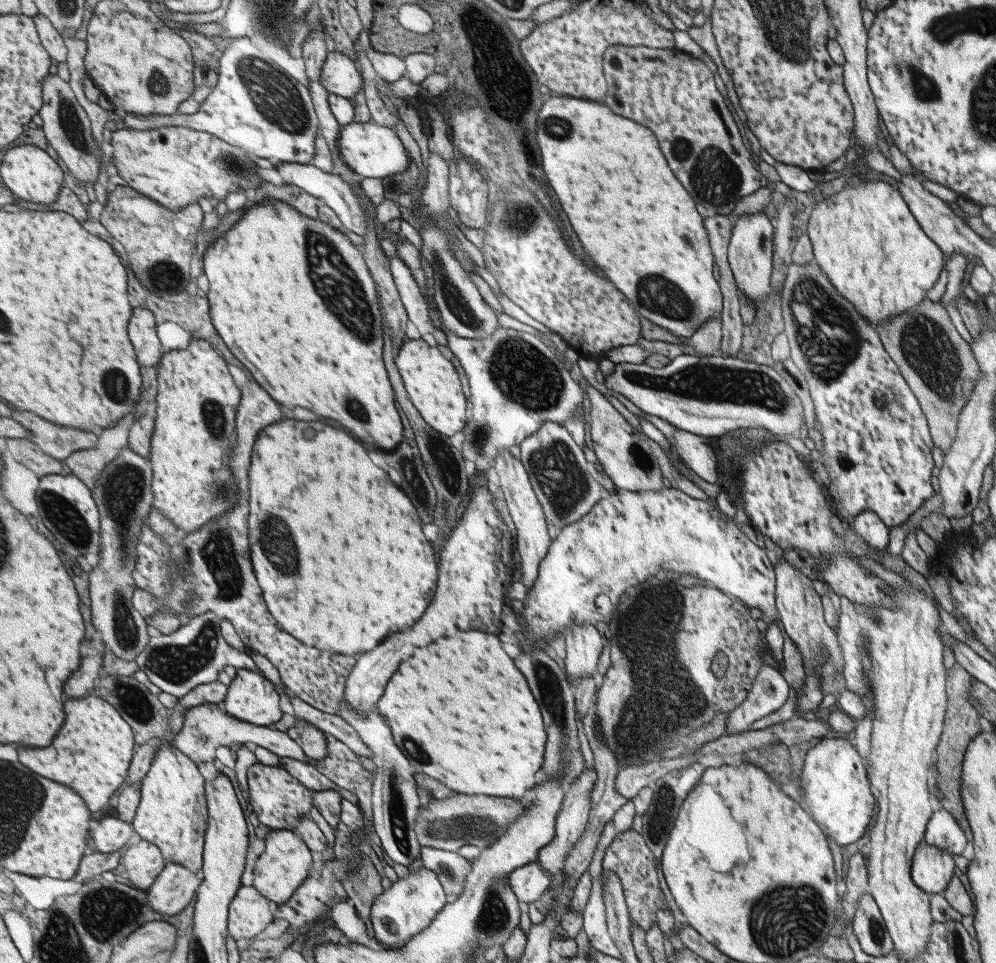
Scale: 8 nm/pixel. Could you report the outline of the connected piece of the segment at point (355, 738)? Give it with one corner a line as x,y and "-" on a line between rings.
293,693
289,696
289,701
294,708
296,718
303,717
307,722
317,725
329,736
335,736
347,743
347,746
351,747
355,755
373,757
371,750
367,748
364,742
361,742
359,734
351,728
351,724
343,717
319,710

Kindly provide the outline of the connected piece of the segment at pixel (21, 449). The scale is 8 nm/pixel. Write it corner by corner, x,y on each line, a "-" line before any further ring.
8,438
6,446
21,464
36,472
40,479
50,474
63,474
63,464
29,438

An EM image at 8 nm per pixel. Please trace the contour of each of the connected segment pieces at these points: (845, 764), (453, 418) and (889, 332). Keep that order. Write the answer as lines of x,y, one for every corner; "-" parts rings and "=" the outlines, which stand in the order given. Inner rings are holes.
822,738
815,746
809,748
795,782
801,795
797,804
809,812
812,818
815,816
815,824
823,834
827,834
827,838
831,838
839,846
863,838
863,832
873,816
875,800
868,771
863,768
861,758
847,739
=
405,339
395,355
394,362
407,398
417,408
421,418
439,434
451,436
461,432
465,424
465,400
461,394
459,376
455,374
453,366
439,354
439,350
427,346
423,339
=
926,298
918,308
897,313
891,320
879,323
875,330
910,389
918,396
918,402
930,423
935,446
943,454
947,453
957,433
957,415
969,399
975,379
979,377
979,368
968,343
955,331
943,305

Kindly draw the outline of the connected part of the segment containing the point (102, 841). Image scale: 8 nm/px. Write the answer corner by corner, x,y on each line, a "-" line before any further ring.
107,814
98,824
93,825
91,834
95,834
95,846
101,853
125,850
140,836
131,823
113,814

